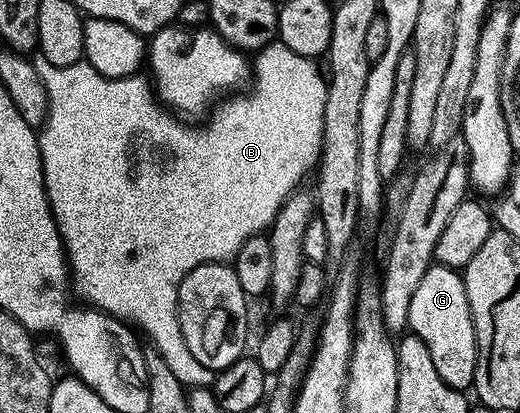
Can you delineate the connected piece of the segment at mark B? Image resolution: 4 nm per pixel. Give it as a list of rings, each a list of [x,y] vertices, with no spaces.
[[[278,41],[270,43],[254,56],[253,83],[255,79],[255,88],[248,95],[235,93],[216,102],[206,116],[207,127],[199,128],[186,127],[183,124],[186,122],[182,118],[176,117],[168,108],[162,106],[148,80],[146,83],[145,80],[139,79],[140,77],[110,79],[97,73],[97,69],[93,69],[93,65],[86,61],[64,67],[49,65],[42,61],[35,63],[37,73],[47,90],[47,117],[38,132],[39,152],[43,162],[43,186],[47,192],[47,202],[51,205],[51,216],[55,218],[55,224],[59,226],[59,237],[63,241],[63,250],[67,256],[69,279],[73,284],[74,294],[76,291],[87,302],[84,304],[120,321],[126,321],[140,332],[143,330],[148,335],[146,338],[149,343],[160,351],[161,357],[168,362],[169,369],[187,389],[211,387],[213,372],[205,369],[205,365],[201,365],[201,361],[193,357],[189,345],[185,345],[185,337],[181,337],[179,286],[189,272],[201,265],[227,263],[234,260],[235,254],[239,252],[241,245],[245,245],[248,237],[270,228],[279,207],[298,188],[295,186],[302,181],[303,174],[310,167],[312,170],[323,145],[323,114],[327,96],[327,81],[320,64],[319,67],[317,64],[315,59],[307,59],[303,55],[293,53],[293,49],[289,49],[283,43]]]

